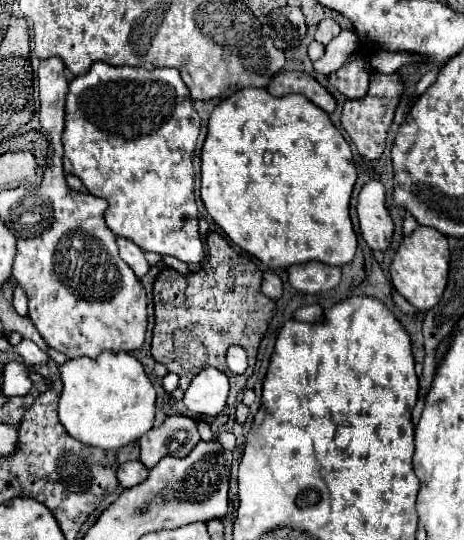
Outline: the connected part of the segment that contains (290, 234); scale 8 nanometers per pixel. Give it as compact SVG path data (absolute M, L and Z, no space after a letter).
M264 88L234 92L212 110L200 158L200 198L208 214L234 244L256 256L270 270L312 260L338 268L352 262L356 254L356 234L348 212L356 182L352 150L328 114L316 108L308 98L300 94L276 98Z

